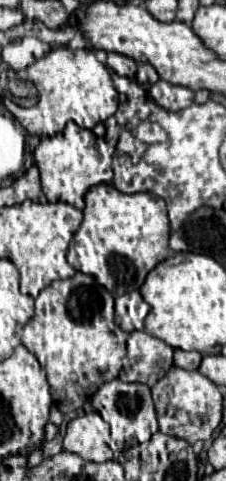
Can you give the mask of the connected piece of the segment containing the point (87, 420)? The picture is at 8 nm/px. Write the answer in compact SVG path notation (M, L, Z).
M88 413L82 417L76 417L68 423L68 431L64 435L64 451L76 453L86 461L104 463L112 459L112 449L109 445L117 445L112 439L112 429L107 440L100 435L100 429L106 429L108 425L102 421L98 413Z

